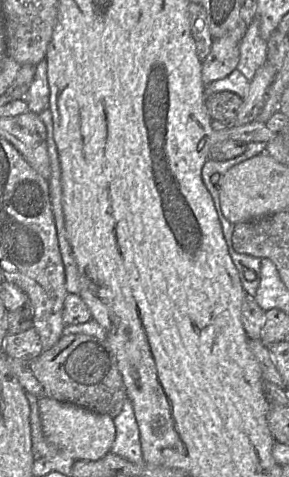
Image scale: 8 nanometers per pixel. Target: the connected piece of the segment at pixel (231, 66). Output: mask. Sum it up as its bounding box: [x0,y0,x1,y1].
[202,35,240,85]

